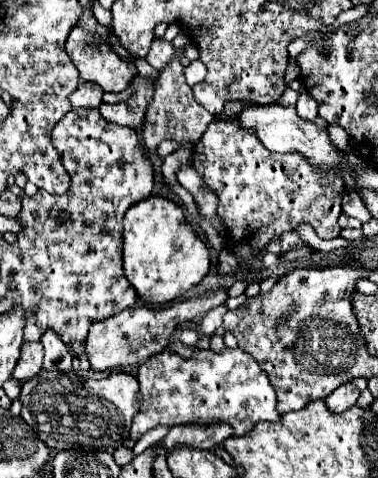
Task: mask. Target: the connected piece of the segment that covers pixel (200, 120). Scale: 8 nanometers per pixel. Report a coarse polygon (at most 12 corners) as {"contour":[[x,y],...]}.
{"contour":[[175,51],[159,71],[143,147],[198,143],[215,115],[193,99]]}

